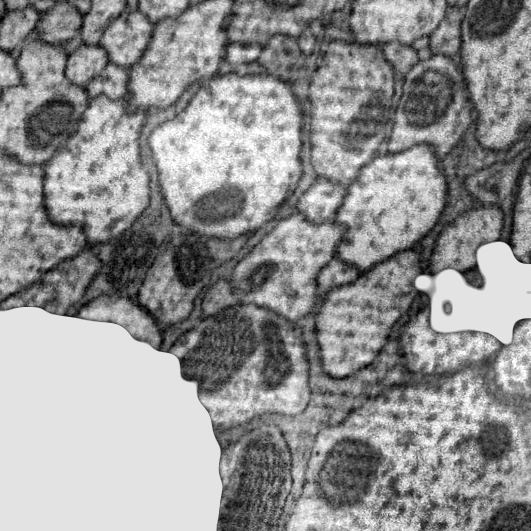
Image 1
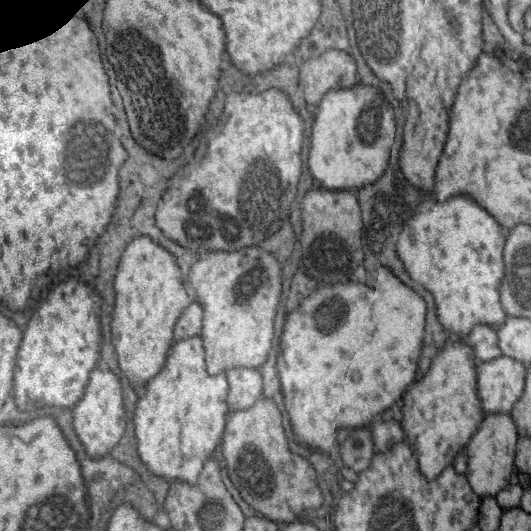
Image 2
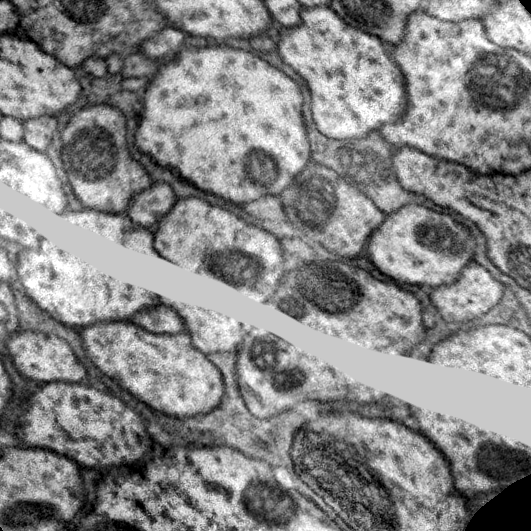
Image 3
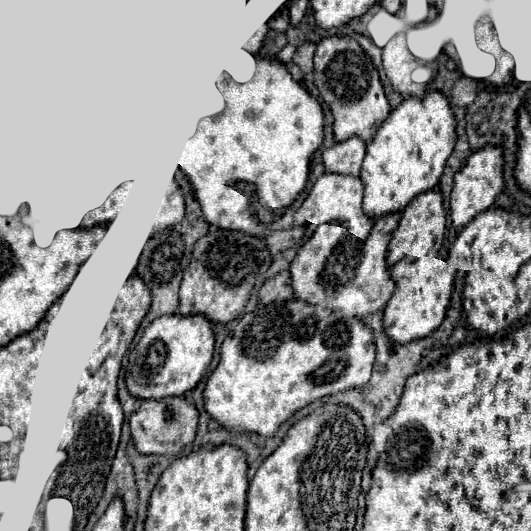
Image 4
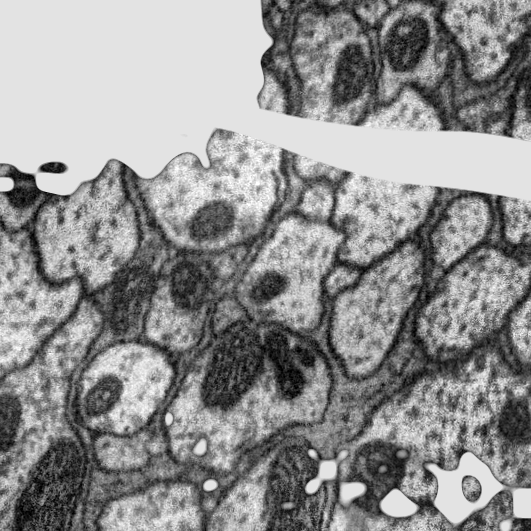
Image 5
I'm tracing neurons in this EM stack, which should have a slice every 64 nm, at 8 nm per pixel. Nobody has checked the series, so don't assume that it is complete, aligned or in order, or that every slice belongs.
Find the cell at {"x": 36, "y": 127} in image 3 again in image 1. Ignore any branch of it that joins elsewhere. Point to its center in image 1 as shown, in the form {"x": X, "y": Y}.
{"x": 402, "y": 57}

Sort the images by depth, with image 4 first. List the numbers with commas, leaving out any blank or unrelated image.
4, 3, 2, 5, 1

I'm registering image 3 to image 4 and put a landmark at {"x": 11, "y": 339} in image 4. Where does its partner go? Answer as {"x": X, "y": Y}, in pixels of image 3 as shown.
{"x": 511, "y": 169}

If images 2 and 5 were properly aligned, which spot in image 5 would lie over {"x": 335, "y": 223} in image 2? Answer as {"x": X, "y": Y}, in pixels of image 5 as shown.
{"x": 175, "y": 307}

